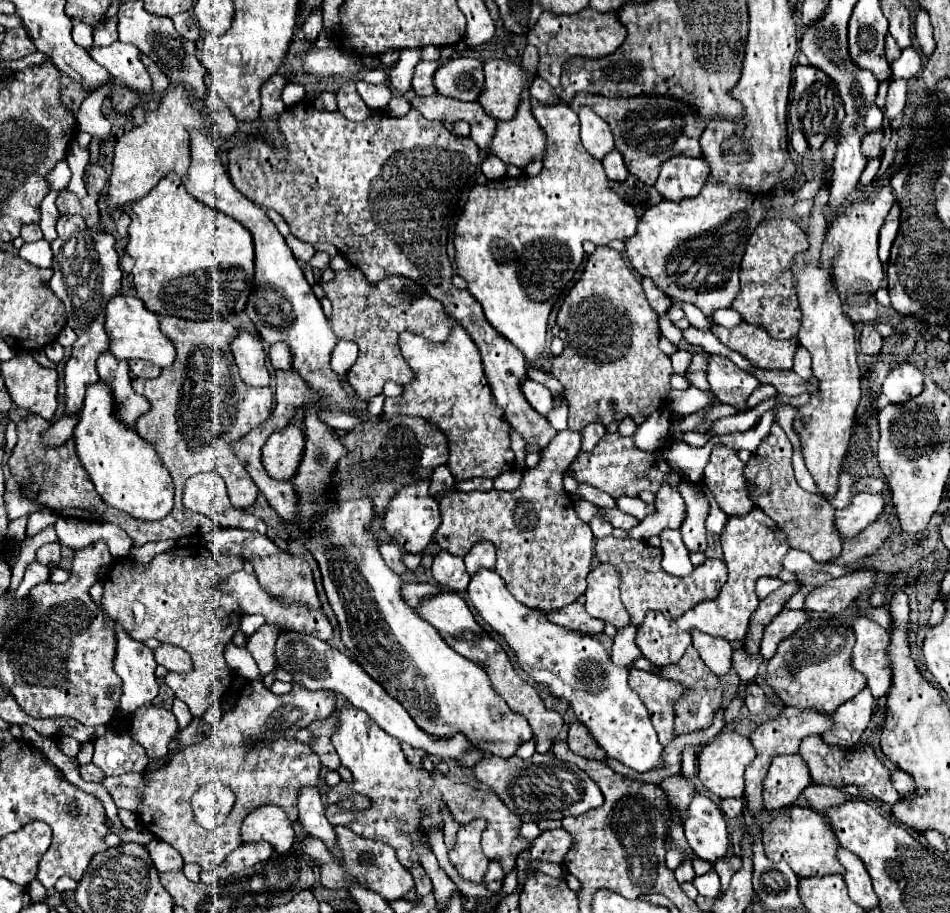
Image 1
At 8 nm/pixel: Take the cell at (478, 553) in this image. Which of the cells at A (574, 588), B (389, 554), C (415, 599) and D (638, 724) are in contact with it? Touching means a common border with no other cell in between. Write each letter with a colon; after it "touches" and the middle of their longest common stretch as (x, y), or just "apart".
A: touches (492, 543)
B: apart
C: apart
D: touches (480, 569)

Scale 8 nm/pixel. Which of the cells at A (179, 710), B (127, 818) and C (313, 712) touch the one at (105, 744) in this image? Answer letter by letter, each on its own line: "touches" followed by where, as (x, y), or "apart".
A: apart
B: apart
C: touches (124, 774)

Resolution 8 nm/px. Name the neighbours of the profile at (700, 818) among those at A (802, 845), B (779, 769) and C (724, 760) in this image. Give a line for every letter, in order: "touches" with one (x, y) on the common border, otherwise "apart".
A: apart
B: apart
C: touches (707, 792)

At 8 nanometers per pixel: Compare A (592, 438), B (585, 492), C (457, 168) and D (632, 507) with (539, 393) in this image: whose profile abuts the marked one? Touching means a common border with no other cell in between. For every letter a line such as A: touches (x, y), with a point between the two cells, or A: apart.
A: apart
B: apart
C: touches (529, 402)
D: apart

